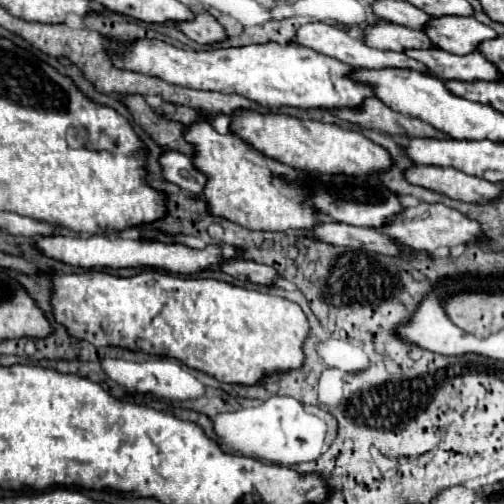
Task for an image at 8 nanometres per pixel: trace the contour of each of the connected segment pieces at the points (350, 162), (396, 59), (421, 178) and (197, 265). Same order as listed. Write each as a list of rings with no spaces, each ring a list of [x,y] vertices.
[[[237,109],[231,115],[231,133],[259,149],[263,155],[283,161],[295,169],[307,169],[311,173],[347,173],[347,175],[371,175],[391,165],[389,153],[363,137],[357,131],[341,129],[333,123],[319,123],[313,119],[297,119],[283,113],[259,113],[253,109]]]
[[[307,23],[307,25],[301,25],[297,29],[295,37],[293,37],[293,43],[311,47],[317,53],[323,53],[327,57],[333,57],[333,59],[343,61],[343,63],[353,65],[353,67],[363,67],[363,69],[383,69],[383,67],[397,67],[397,69],[401,69],[401,67],[407,67],[407,69],[415,69],[415,71],[421,71],[421,73],[427,71],[425,65],[421,65],[415,59],[403,57],[403,53],[393,53],[393,51],[381,51],[381,49],[367,47],[359,37],[351,37],[347,31],[343,31],[339,27],[333,27],[333,25],[327,25],[327,23]]]
[[[411,165],[403,171],[405,179],[411,185],[419,185],[437,193],[443,193],[451,199],[459,199],[465,203],[487,203],[499,197],[499,185],[489,183],[485,179],[461,173],[453,167],[437,167],[437,165]]]
[[[125,233],[117,235],[75,235],[75,237],[43,237],[37,243],[37,249],[47,257],[57,261],[83,267],[83,269],[103,269],[103,267],[153,267],[167,273],[197,273],[211,263],[223,263],[225,257],[221,255],[219,247],[205,247],[205,249],[191,249],[181,243],[163,245],[159,241],[143,241],[141,237],[131,237]]]

